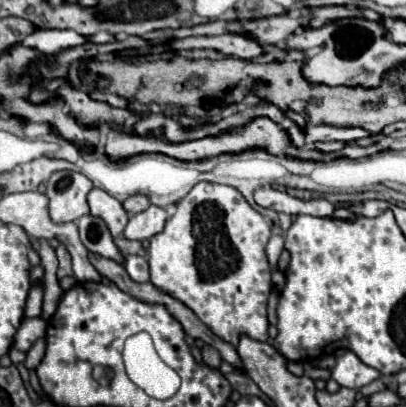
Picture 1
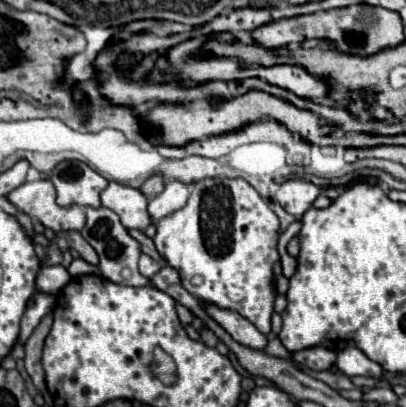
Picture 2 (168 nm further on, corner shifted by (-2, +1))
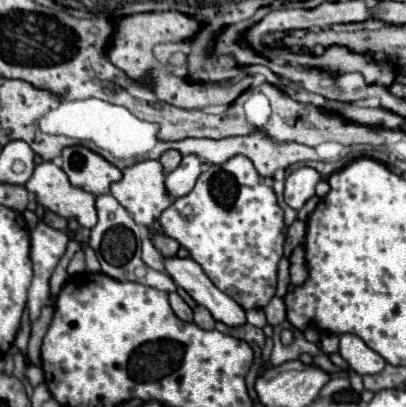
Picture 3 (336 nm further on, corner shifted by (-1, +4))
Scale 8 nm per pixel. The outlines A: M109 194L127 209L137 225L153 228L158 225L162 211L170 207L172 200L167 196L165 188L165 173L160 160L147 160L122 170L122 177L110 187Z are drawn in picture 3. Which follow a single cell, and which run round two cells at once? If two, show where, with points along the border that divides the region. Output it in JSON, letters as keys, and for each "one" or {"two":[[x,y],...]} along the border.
{"A":"one"}

